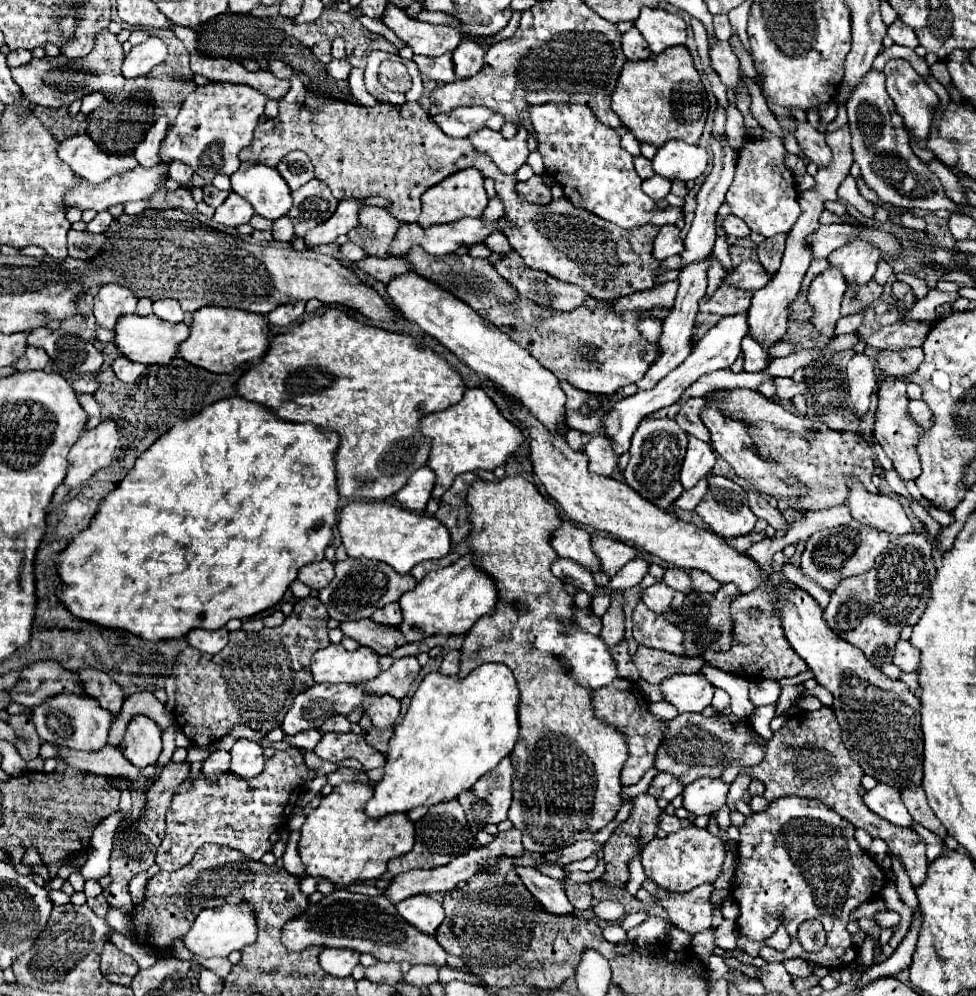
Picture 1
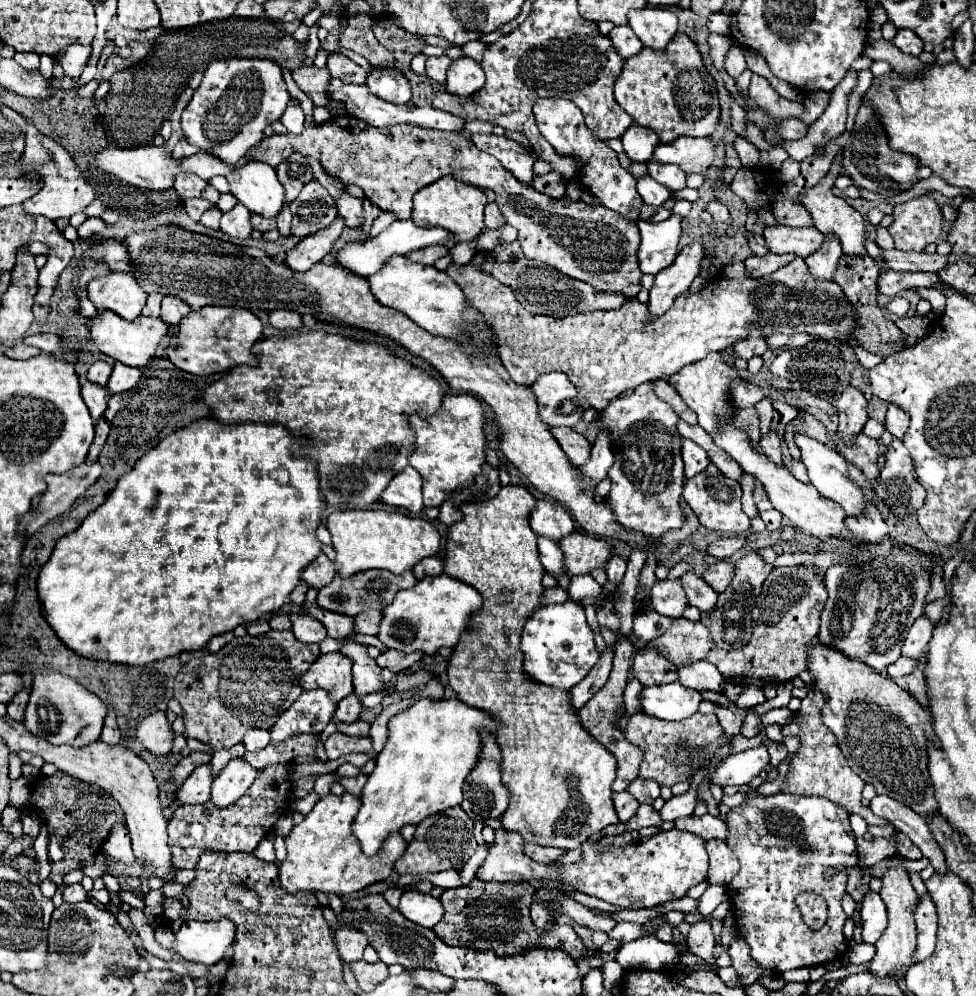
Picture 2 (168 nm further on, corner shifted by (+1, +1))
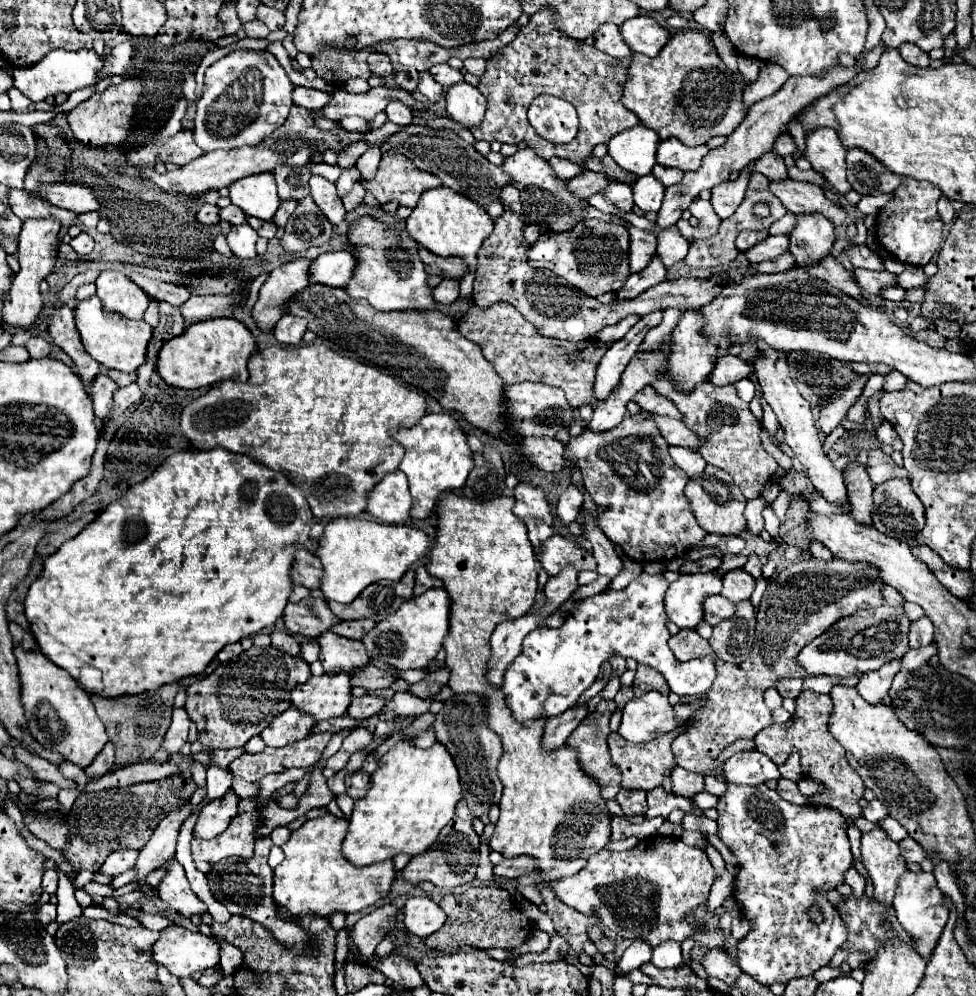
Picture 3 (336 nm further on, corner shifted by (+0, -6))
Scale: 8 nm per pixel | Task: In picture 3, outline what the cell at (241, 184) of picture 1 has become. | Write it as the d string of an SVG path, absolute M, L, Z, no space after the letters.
M263 172L233 182L229 186L229 198L247 216L255 216L261 220L271 220L281 204L273 172Z

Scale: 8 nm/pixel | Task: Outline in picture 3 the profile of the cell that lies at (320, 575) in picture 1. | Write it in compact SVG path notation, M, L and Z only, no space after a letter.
M301 548L295 554L295 566L291 570L291 576L297 584L301 584L309 590L317 590L323 580L323 564L315 554Z

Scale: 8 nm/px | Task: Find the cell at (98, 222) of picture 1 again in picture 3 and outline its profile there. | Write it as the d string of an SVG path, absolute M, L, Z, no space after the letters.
M81 232L79 236L75 236L73 240L71 240L71 246L73 246L73 250L77 252L77 254L89 254L91 250L93 250L93 238L87 234L87 232Z

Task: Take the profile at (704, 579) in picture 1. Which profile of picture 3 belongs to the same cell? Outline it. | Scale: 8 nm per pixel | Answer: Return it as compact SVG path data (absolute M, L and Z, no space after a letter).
M735 568L723 574L723 588L721 588L721 596L739 602L739 600L747 600L753 594L755 588L755 578L745 572L743 568Z

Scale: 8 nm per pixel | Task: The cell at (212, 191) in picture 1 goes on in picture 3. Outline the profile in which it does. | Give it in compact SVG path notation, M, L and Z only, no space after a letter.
M229 204L227 208L221 208L219 216L221 216L221 220L225 220L229 224L245 224L245 212L241 212L241 208L237 208L233 204Z

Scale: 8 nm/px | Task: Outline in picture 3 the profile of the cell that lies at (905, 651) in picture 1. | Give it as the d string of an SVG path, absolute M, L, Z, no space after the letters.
M919 618L911 624L909 632L909 646L911 648L923 648L933 642L933 622L929 618Z

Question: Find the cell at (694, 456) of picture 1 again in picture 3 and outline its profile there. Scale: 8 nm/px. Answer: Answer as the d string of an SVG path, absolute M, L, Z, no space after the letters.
M669 446L669 454L671 458L675 460L675 464L679 468L683 468L683 472L693 478L693 476L699 476L703 472L703 468L707 466L707 462L703 460L703 456L695 450L689 450L689 448L681 448L681 446Z

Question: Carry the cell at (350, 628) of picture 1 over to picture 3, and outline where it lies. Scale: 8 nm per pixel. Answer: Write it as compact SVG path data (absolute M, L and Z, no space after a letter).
M311 596L301 600L299 604L287 604L283 618L289 632L301 632L307 638L319 638L335 624L339 624L339 620L331 616L325 600L317 600Z

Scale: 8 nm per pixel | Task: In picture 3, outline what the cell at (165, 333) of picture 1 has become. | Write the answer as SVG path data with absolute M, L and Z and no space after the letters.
M97 296L83 300L75 306L75 322L85 350L103 366L119 372L135 372L147 360L147 346L153 338L153 328L143 320L127 320L119 316L103 316Z

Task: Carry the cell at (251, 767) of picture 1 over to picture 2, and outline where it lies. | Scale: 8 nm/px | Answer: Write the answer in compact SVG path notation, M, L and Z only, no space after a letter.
M240 757L232 759L212 783L210 801L214 803L214 807L224 809L224 807L234 805L246 793L246 789L252 785L252 781L256 779L256 773L258 771L252 769Z

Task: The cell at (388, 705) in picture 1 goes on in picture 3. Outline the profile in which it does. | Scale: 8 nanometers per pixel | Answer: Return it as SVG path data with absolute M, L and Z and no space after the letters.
M325 632L323 636L317 638L317 642L321 646L319 660L323 662L325 670L341 668L349 674L355 674L363 666L369 664L369 656L367 656L361 640L349 640L349 638L341 638L333 632Z

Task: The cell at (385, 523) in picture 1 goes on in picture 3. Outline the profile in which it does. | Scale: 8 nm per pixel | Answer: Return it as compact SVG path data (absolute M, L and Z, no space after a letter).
M333 518L325 524L323 538L319 540L319 550L317 556L323 562L325 568L325 578L321 584L321 590L327 600L335 600L341 604L353 602L371 582L377 580L401 580L401 576L421 560L431 548L431 540L423 530L411 528L411 526L397 526L397 524L381 524L375 520L365 520L365 518Z

